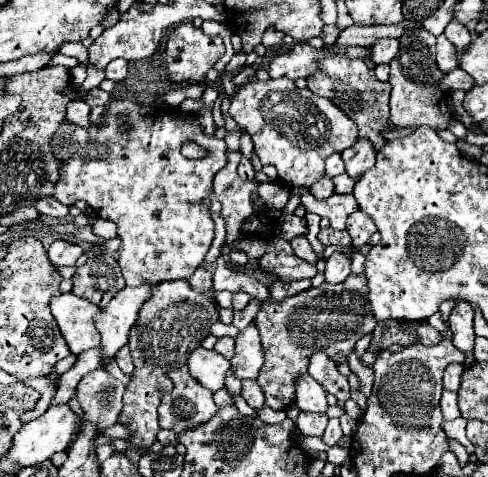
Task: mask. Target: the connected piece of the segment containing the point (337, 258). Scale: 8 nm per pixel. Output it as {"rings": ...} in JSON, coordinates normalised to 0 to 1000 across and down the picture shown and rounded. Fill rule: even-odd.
{"rings":[[[684,528],[672,545],[668,545],[668,591],[672,595],[693,595],[693,591],[705,591],[713,579],[717,579],[717,545],[697,532],[697,528]]]}

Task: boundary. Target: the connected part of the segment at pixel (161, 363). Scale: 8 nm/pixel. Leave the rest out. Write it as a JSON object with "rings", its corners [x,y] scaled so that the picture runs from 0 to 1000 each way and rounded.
{"rings":[[[381,587],[328,591],[320,604],[311,604],[311,621],[295,633],[295,646],[287,646],[283,671],[270,683],[262,709],[262,730],[270,738],[279,771],[270,780],[270,801],[258,813],[254,855],[242,885],[270,901],[275,914],[270,922],[262,922],[266,931],[303,939],[320,927],[320,906],[328,901],[320,855],[328,851],[332,826],[352,818],[352,805],[340,784],[381,765],[389,738],[414,717],[414,709],[426,704],[430,683],[443,671],[443,637],[418,616],[393,608]]]}

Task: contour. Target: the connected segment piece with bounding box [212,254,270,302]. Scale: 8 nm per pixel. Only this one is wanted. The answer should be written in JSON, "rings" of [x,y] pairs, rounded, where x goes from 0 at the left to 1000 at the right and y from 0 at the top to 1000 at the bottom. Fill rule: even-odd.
{"rings":[[[447,537],[443,566],[434,574],[434,608],[467,608],[467,612],[508,612],[516,625],[529,625],[545,633],[553,625],[553,612],[541,595],[533,595],[520,579],[508,579],[500,570],[488,570],[480,562],[467,562],[459,545]]]}

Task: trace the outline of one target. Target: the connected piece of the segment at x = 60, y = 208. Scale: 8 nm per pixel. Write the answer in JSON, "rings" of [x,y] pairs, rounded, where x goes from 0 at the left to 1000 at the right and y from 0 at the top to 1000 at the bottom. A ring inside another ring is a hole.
{"rings":[[[86,411],[70,423],[70,436],[82,444],[82,449],[94,449],[94,453],[107,453],[107,457],[135,457],[139,453],[139,432],[123,428],[115,415],[107,411]]]}

